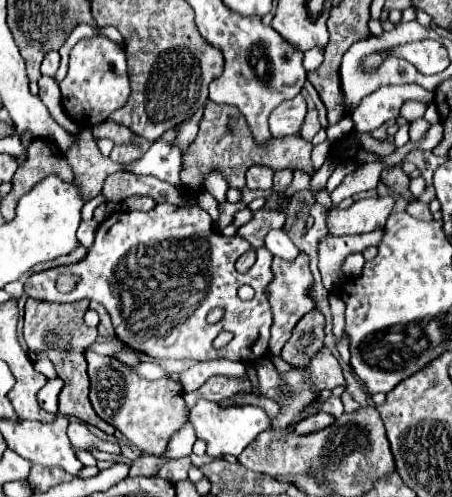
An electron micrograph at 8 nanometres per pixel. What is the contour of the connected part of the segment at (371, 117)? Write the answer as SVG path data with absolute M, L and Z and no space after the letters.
M415 84L385 85L367 95L359 107L351 113L357 131L373 131L389 119L399 117L401 105L407 100L423 101L430 105L433 103L434 93Z

